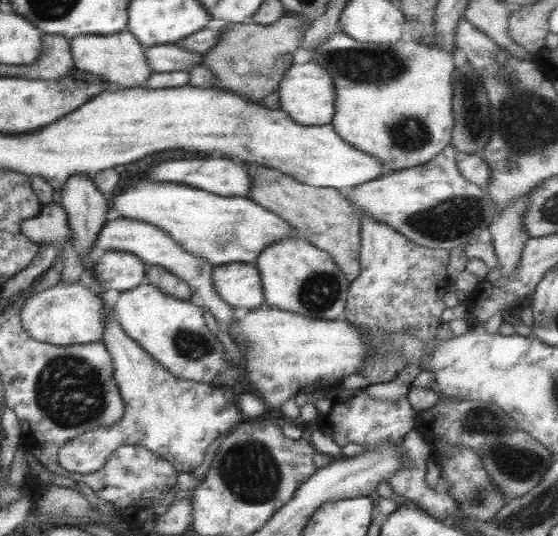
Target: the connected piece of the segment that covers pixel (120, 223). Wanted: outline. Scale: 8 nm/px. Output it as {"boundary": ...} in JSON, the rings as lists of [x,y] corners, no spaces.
{"boundary":[[[111,216],[108,222],[99,232],[92,251],[95,255],[106,251],[117,250],[132,253],[140,257],[148,266],[159,266],[173,275],[181,278],[191,288],[193,300],[202,307],[209,309],[213,318],[220,323],[221,327],[228,330],[238,319],[235,317],[232,307],[220,299],[213,287],[212,265],[202,257],[197,257],[186,249],[183,249],[168,233],[160,227],[137,221],[133,218]]]}

